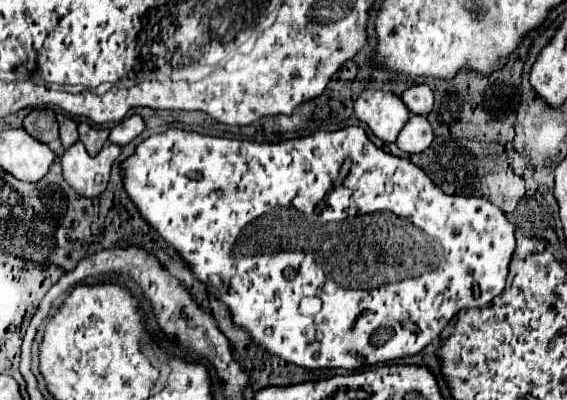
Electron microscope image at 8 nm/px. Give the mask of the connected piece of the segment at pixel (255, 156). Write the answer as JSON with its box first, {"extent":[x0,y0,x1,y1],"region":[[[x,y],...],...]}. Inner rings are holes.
{"extent":[122,126,516,370],"region":[[[350,126],[338,132],[318,132],[282,144],[256,144],[246,140],[202,136],[198,132],[186,132],[186,130],[166,130],[164,134],[146,138],[136,148],[134,156],[130,156],[122,164],[122,168],[124,168],[126,192],[138,206],[140,214],[148,220],[148,224],[154,226],[158,234],[180,252],[180,256],[190,264],[194,276],[200,282],[216,286],[216,282],[220,280],[220,300],[230,308],[234,322],[244,326],[252,334],[252,340],[260,344],[264,350],[302,368],[356,370],[362,364],[380,364],[418,354],[424,346],[428,346],[434,338],[438,338],[442,328],[460,308],[482,308],[504,290],[510,256],[516,248],[514,226],[508,222],[508,218],[502,214],[498,206],[494,206],[486,198],[464,198],[444,194],[438,186],[432,184],[432,180],[418,166],[376,148],[368,140],[364,128],[360,126]],[[304,296],[318,296],[322,300],[322,310],[314,316],[300,314],[298,304]],[[316,332],[322,334],[320,340],[316,338]]]}

